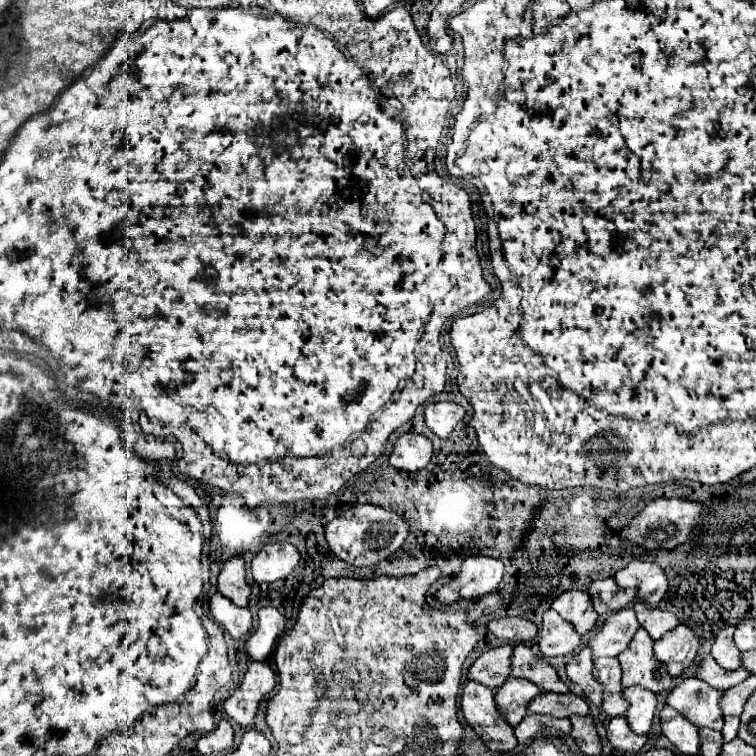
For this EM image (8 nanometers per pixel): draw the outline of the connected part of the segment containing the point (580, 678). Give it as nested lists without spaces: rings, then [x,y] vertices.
[[[582,647],[582,651],[578,651],[576,655],[572,655],[566,663],[566,673],[568,673],[568,679],[572,683],[576,683],[586,699],[590,699],[594,705],[602,705],[602,685],[596,681],[594,673],[594,661],[592,661],[592,649],[588,647]]]

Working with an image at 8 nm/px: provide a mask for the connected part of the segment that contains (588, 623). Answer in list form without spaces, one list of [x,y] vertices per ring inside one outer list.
[[[566,591],[554,599],[552,609],[558,611],[564,619],[572,621],[580,635],[594,631],[598,623],[598,613],[594,611],[592,597],[588,591]]]

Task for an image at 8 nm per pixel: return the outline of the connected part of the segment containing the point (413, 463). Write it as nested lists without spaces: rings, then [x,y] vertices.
[[[404,433],[394,441],[388,463],[402,471],[418,471],[428,465],[432,457],[432,443],[420,433]]]

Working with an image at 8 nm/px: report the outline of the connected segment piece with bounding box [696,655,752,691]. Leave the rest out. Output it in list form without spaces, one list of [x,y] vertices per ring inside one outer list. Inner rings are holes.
[[[708,655],[696,669],[696,677],[706,681],[708,685],[712,685],[714,689],[726,691],[738,683],[742,683],[744,679],[748,679],[752,673],[748,669],[736,669],[736,671],[726,671],[724,667],[720,667],[712,655]]]

